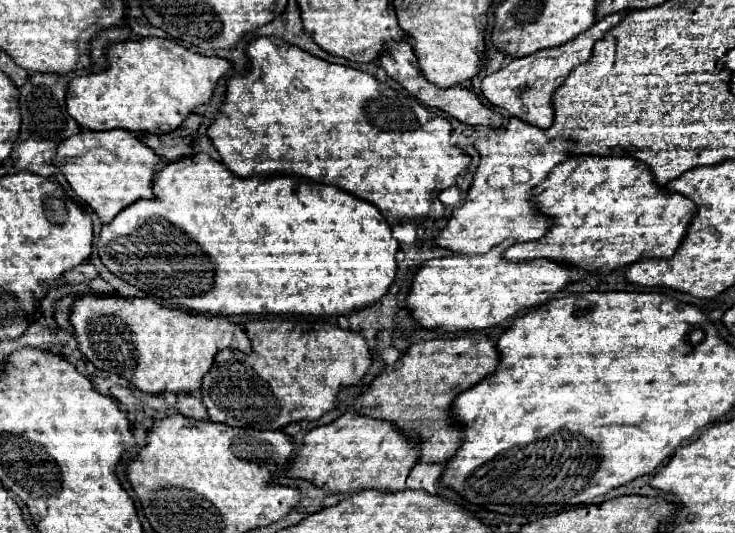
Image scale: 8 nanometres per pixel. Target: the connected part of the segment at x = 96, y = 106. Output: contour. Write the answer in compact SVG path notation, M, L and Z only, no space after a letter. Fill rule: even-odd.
M164 38L114 44L108 50L108 60L110 66L106 70L78 76L68 84L66 108L80 128L124 128L128 132L152 134L172 132L198 106L210 102L218 80L232 68L226 58L208 58Z

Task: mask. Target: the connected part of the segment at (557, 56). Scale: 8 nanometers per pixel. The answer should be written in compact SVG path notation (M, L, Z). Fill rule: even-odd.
M626 12L608 14L608 16L600 18L590 30L586 30L584 34L566 42L564 46L540 50L540 52L534 52L534 54L528 54L522 58L514 58L506 68L500 68L498 72L494 72L482 80L484 96L492 104L506 108L512 116L518 116L540 128L550 128L550 124L554 122L554 106L552 106L554 92L564 84L564 80L572 72L572 68L576 68L578 64L588 62L592 58L592 48L594 48L596 40L604 38L608 34L608 30L618 26L624 16L626 16Z

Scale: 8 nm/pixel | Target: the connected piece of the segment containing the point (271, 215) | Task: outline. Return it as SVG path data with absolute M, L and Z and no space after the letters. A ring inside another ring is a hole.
M199 152L198 154L194 154L194 156L190 156L190 158L180 158L180 160L176 160L176 162L170 162L166 168L162 168L162 170L156 174L156 178L154 178L154 194L156 194L154 200L138 200L138 202L130 204L128 208L124 208L110 224L104 224L104 226L102 226L102 232L100 232L100 238L98 238L98 254L100 254L102 264L104 264L112 274L116 274L116 276L122 278L124 282L128 282L128 284L140 288L140 290L146 292L148 296L160 298L160 300L162 300L164 304L168 304L170 308L184 308L184 310L190 310L190 312L212 314L212 316L224 316L224 318L240 316L240 314L256 316L256 318L272 318L272 316L338 318L338 316L348 316L348 314L352 314L354 310L360 310L360 308L366 308L366 306L378 302L378 300L390 290L390 286L392 286L392 282L394 282L394 278L396 278L396 258L394 258L394 254L398 252L400 244L398 244L398 240L392 236L392 228L388 226L388 222L384 220L384 216L380 214L380 210L378 210L374 204L368 204L366 200L360 200L360 198L352 196L350 192L344 192L344 190L340 190L340 188L336 188L336 186L320 184L320 182L314 182L314 180L310 180L310 178L302 178L302 176L268 176L268 178L266 178L266 176L252 176L252 178L238 178L238 176L234 176L232 172L228 172L226 166L224 166L222 162L213 159L206 153Z

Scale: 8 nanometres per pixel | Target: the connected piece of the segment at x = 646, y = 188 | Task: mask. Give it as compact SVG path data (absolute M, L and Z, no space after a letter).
M570 156L558 164L550 176L538 184L538 188L534 188L534 200L542 214L554 218L552 226L540 240L510 246L504 252L508 260L522 262L532 258L550 258L576 268L610 272L624 264L634 264L640 258L672 256L680 246L680 240L684 240L692 216L696 216L696 204L692 204L692 200L678 192L664 192L664 188L656 184L650 168L632 156Z

